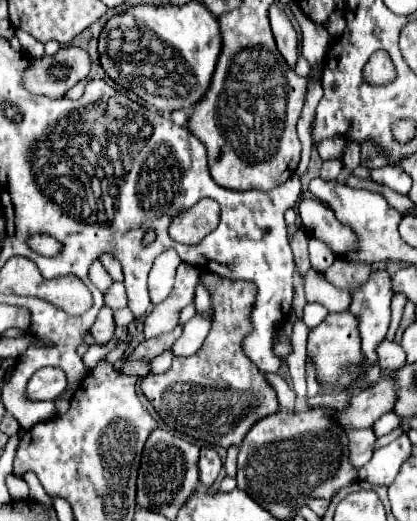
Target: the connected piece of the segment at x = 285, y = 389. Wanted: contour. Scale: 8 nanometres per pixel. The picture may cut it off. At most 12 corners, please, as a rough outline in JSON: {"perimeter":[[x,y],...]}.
{"perimeter":[[265,374],[279,404],[295,410],[295,392],[279,374]]}

